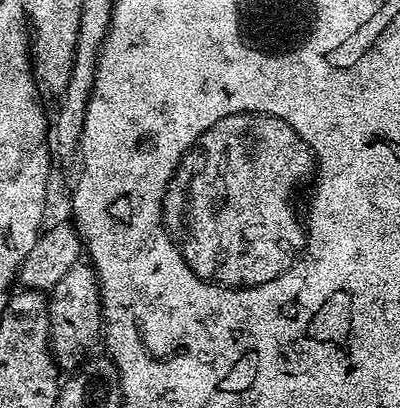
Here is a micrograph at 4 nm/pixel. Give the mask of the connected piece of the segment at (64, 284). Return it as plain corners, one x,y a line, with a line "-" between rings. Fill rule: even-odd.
79,262
56,282
54,288
49,289
48,303
50,306
50,350
54,354
54,360
58,363
59,369
63,373
73,374
86,363
90,352
94,348
94,343
99,343
104,332
102,322
102,294
98,289
98,274
89,263

